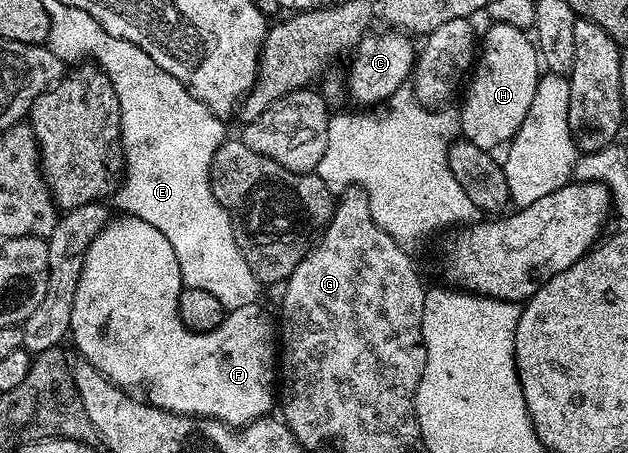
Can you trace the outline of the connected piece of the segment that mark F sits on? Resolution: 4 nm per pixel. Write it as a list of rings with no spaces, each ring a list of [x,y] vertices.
[[[127,213],[119,216],[121,219],[113,218],[94,237],[92,244],[86,249],[86,257],[82,265],[82,277],[78,281],[78,293],[74,293],[74,309],[70,313],[71,342],[76,342],[76,347],[81,351],[83,362],[94,365],[101,375],[105,375],[110,382],[117,387],[125,389],[136,389],[141,387],[148,391],[147,402],[154,407],[161,407],[164,411],[175,411],[177,415],[194,415],[206,419],[216,419],[220,423],[227,423],[233,429],[239,429],[255,419],[263,419],[269,414],[268,411],[274,407],[274,384],[278,379],[278,331],[274,326],[274,319],[267,315],[260,308],[259,302],[250,305],[242,305],[238,312],[238,317],[233,321],[225,321],[218,325],[218,329],[213,331],[188,331],[186,325],[182,325],[182,317],[178,317],[178,297],[182,290],[180,281],[180,270],[178,269],[178,257],[174,257],[174,249],[170,246],[170,241],[154,229],[146,221],[136,219]]]

